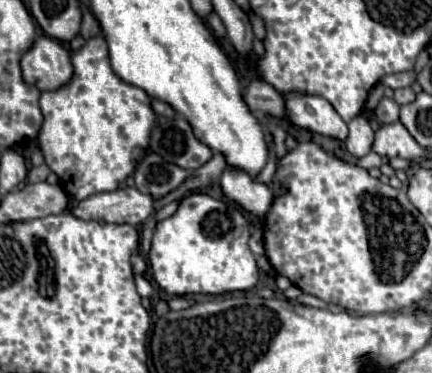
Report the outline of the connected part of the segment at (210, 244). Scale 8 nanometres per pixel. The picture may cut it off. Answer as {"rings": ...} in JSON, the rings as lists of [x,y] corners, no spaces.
{"rings":[[[190,193],[180,201],[172,217],[156,223],[150,249],[152,275],[168,295],[248,291],[258,283],[260,275],[248,239],[248,221],[238,207],[206,193]]]}

